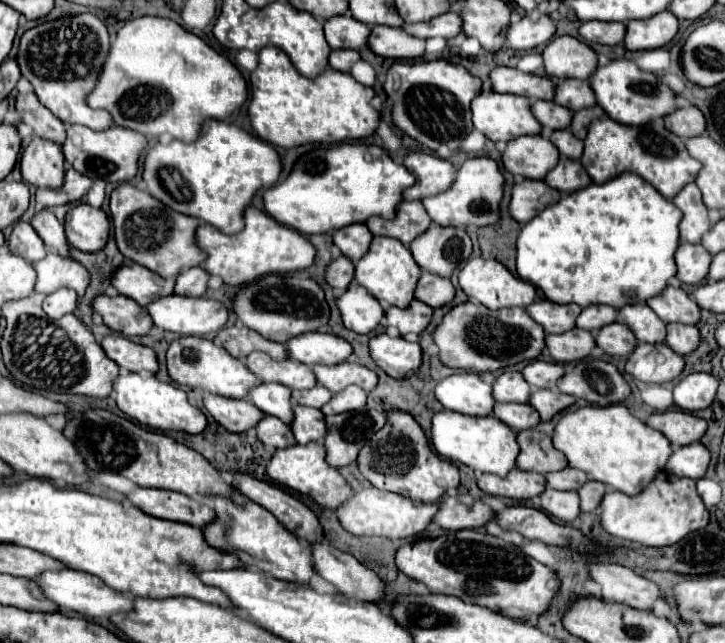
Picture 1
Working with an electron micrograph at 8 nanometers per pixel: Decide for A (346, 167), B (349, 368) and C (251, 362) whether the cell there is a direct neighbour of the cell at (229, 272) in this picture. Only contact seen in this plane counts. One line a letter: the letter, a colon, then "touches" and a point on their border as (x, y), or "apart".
A: touches (283, 224)
B: apart
C: apart

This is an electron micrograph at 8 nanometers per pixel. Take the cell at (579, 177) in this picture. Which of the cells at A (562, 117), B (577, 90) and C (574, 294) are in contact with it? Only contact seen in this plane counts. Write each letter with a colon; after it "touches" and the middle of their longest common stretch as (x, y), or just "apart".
A: apart
B: apart
C: touches (577, 189)

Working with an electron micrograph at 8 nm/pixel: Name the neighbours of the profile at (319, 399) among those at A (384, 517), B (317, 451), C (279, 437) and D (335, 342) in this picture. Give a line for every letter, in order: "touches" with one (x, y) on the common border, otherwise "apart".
A: apart
B: apart
C: apart
D: apart

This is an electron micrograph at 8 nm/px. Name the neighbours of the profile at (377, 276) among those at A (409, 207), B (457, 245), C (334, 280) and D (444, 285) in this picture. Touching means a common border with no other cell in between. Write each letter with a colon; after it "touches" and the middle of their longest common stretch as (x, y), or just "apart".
A: touches (392, 237)
B: touches (413, 257)
C: touches (353, 271)
D: touches (416, 283)

